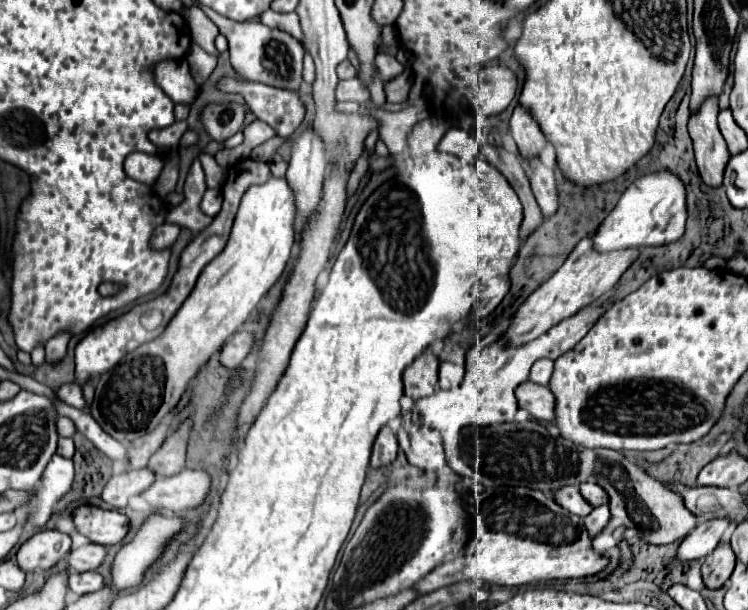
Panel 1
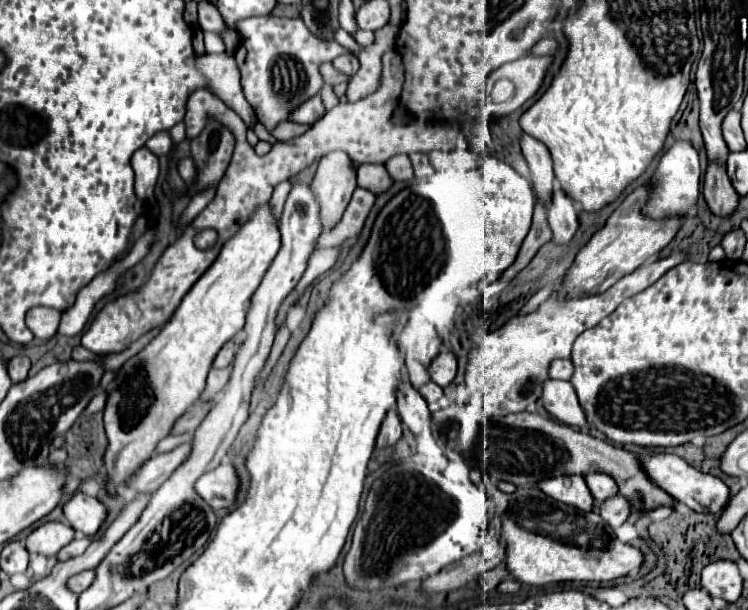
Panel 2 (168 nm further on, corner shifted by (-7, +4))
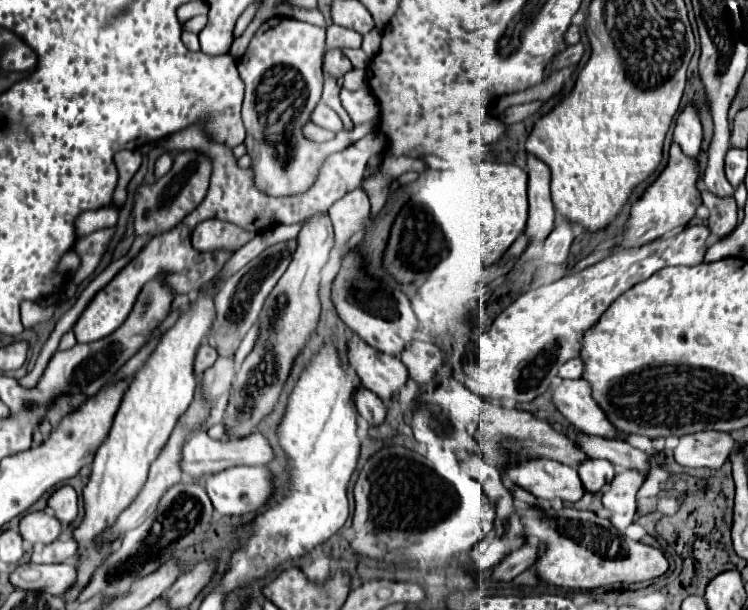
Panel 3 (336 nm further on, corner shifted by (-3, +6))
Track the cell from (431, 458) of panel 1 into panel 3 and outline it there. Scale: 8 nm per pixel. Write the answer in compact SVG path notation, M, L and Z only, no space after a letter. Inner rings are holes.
M362 340L348 342L348 364L358 374L362 386L382 400L396 396L408 380L408 372L396 356L378 352Z

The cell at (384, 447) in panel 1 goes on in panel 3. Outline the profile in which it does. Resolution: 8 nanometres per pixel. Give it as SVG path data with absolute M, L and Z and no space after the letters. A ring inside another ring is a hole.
M360 388L354 392L354 404L358 408L358 414L368 422L368 424L380 424L386 418L386 406L384 402L370 390Z

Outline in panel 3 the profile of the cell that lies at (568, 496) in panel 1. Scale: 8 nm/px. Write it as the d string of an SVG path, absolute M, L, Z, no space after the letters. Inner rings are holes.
M526 460L518 466L508 466L504 476L542 500L562 498L566 502L578 502L584 496L584 486L578 478L578 472L554 460Z

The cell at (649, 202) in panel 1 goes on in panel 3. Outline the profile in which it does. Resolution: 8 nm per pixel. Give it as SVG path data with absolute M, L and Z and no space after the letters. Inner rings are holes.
M688 102L680 112L674 128L674 142L680 144L686 156L698 156L700 142L702 142L702 122L700 110L694 102Z

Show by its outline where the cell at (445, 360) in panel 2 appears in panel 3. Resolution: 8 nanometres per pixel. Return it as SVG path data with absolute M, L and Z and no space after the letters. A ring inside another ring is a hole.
M412 340L398 358L408 370L408 378L416 382L428 382L434 378L438 366L442 364L442 352L426 340Z

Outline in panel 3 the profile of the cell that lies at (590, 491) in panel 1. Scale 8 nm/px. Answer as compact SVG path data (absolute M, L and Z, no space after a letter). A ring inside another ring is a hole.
M584 460L578 466L580 480L588 492L600 492L604 484L610 484L614 478L614 466L608 460Z

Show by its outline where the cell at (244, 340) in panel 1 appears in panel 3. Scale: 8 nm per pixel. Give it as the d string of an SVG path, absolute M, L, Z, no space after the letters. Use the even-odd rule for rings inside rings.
M202 344L198 350L196 350L196 358L194 358L194 374L202 374L206 368L210 368L218 358L218 352L210 346L210 344Z

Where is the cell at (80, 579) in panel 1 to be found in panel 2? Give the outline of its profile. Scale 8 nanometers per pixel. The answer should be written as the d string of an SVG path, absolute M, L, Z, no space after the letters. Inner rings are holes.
M86 570L86 572L82 572L82 574L78 574L78 576L72 576L70 580L68 580L68 586L70 586L70 590L72 592L76 592L76 594L80 594L80 592L84 592L92 582L94 582L94 570Z

